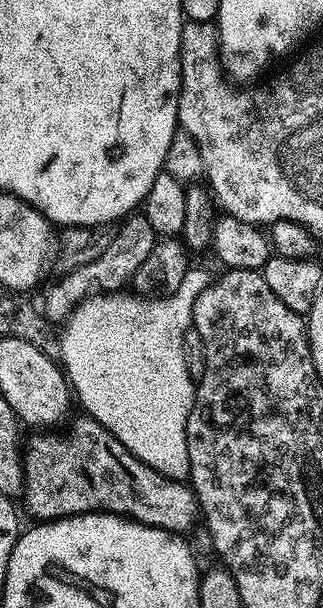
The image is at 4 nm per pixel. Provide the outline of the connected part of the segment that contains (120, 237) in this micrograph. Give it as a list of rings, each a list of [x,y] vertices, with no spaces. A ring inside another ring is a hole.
[[[132,214],[126,217],[114,229],[105,254],[99,255],[91,263],[70,269],[63,280],[50,288],[45,306],[43,305],[47,318],[53,322],[64,321],[74,311],[75,305],[86,300],[90,295],[120,291],[126,287],[134,279],[136,272],[141,268],[141,264],[145,262],[145,258],[149,258],[149,250],[153,250],[156,239],[157,233],[153,230],[153,226],[145,214]]]

